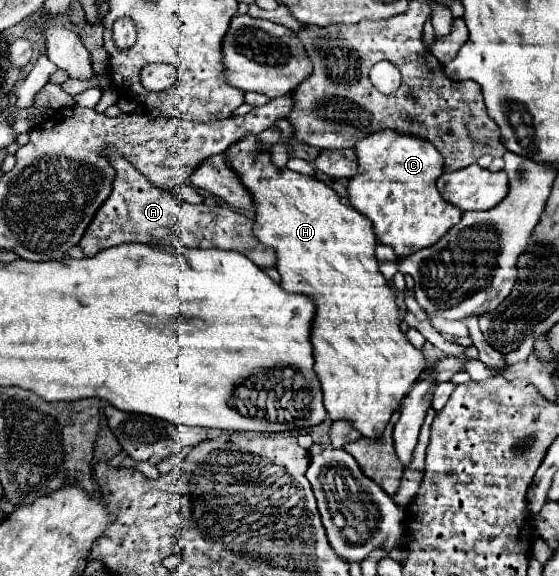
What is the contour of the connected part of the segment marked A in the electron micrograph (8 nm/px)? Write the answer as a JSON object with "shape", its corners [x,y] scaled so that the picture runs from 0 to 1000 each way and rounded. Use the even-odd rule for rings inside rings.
{"shape":[[[193,252],[182,262],[186,276],[208,290],[208,311],[200,314],[200,335],[168,373],[157,391],[143,429],[154,446],[179,439],[182,432],[215,425],[215,422],[268,422],[268,425],[318,425],[318,429],[361,429],[361,432],[415,432],[436,443],[447,443],[454,453],[462,436],[487,436],[472,429],[451,405],[451,380],[411,366],[394,356],[343,356],[315,345],[304,332],[275,325],[258,304],[250,304],[208,255]]]}

